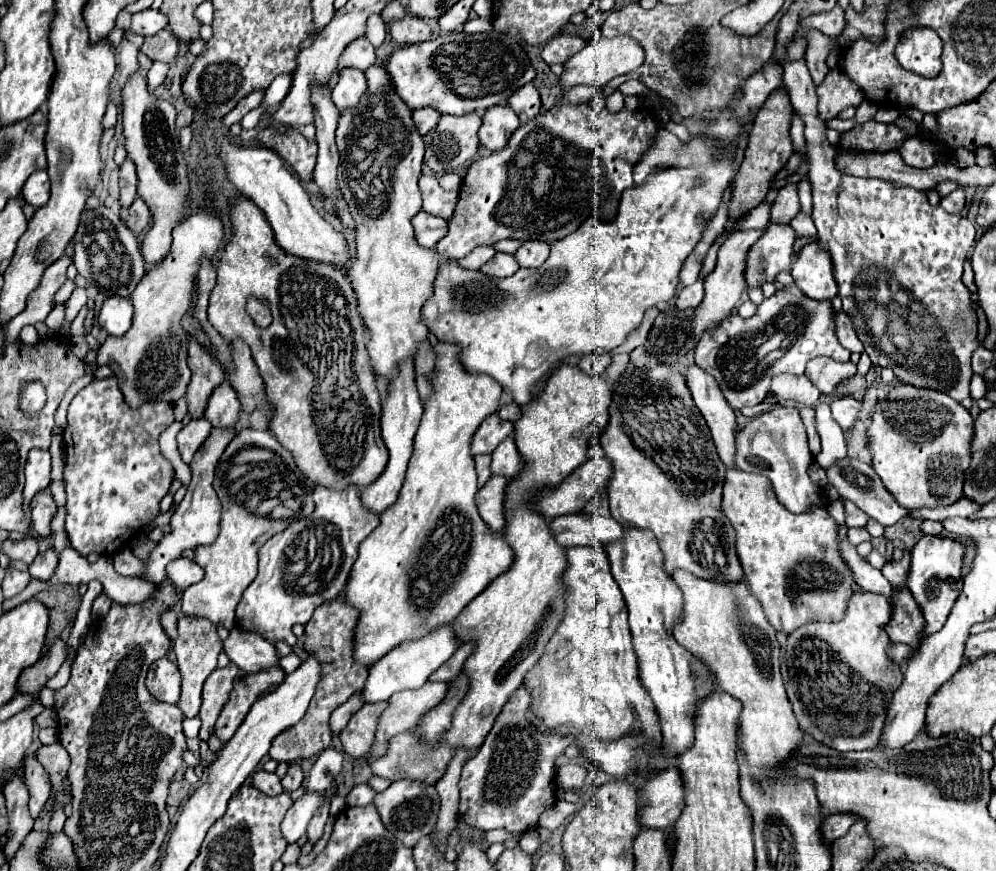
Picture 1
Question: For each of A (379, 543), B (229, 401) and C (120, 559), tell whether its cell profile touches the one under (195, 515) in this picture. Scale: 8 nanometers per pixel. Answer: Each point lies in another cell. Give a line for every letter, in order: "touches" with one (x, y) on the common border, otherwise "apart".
A: apart
B: touches (225, 426)
C: touches (146, 569)

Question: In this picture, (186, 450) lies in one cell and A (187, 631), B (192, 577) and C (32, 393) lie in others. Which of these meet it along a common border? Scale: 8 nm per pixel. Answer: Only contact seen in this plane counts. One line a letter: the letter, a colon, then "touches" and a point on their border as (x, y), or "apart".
A: apart
B: apart
C: apart

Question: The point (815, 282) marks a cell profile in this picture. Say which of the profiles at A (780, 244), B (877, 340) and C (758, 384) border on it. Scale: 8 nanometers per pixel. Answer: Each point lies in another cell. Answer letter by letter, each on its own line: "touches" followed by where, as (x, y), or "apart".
A: touches (792, 262)
B: touches (831, 264)
C: touches (807, 295)

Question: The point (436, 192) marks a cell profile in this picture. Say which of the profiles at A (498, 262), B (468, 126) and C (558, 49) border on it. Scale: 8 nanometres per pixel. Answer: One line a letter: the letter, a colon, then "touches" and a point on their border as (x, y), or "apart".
A: apart
B: touches (432, 171)
C: apart

